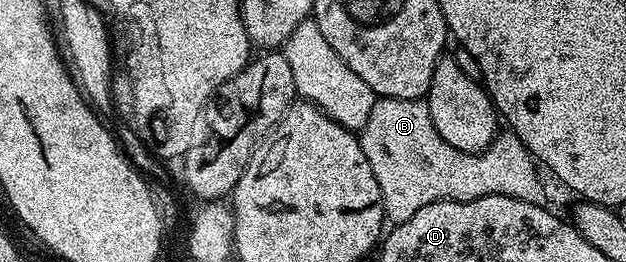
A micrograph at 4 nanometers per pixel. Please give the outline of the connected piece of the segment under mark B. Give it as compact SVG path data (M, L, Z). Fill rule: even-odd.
M380 97L377 98L374 109L370 109L370 117L366 117L366 125L360 128L358 138L362 153L366 153L366 161L370 161L370 169L374 169L374 181L378 181L378 189L384 202L384 217L389 224L410 221L410 217L414 217L418 209L431 203L440 203L443 199L465 203L487 195L505 195L527 203L544 205L549 202L548 195L544 192L544 183L536 172L536 160L529 153L526 144L511 129L501 130L486 150L471 155L442 141L438 129L434 129L434 121L430 121L427 102Z

